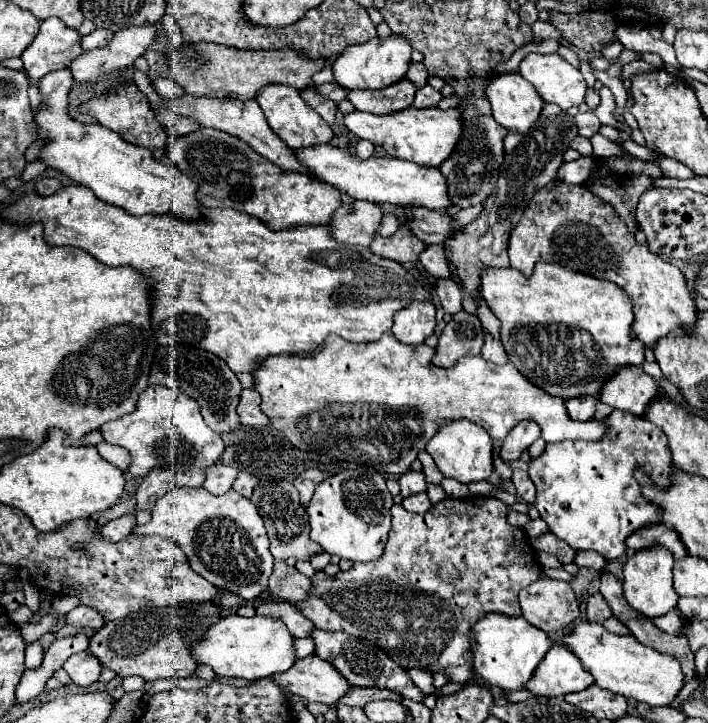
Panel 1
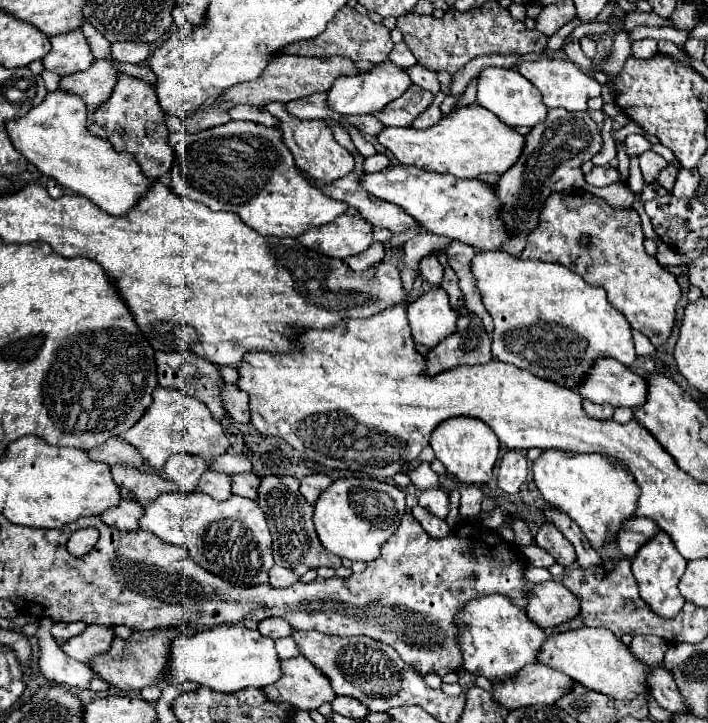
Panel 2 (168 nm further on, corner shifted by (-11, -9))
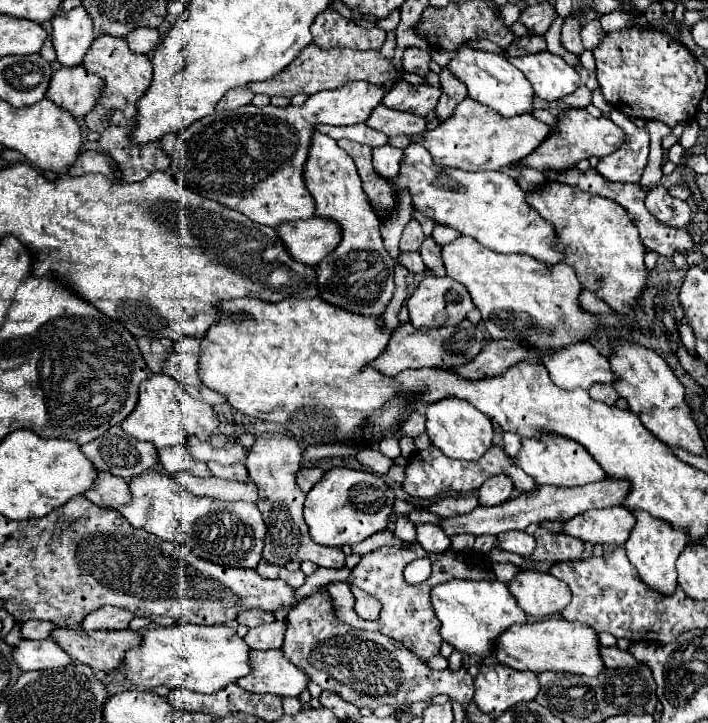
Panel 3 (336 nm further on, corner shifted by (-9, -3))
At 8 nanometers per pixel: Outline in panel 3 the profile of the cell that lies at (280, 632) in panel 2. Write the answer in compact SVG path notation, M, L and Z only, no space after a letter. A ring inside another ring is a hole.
M249 610L249 612L241 612L241 616L235 618L239 624L247 626L247 628L255 628L255 626L261 626L261 624L267 624L267 622L273 622L275 616L271 612L261 612L261 610Z

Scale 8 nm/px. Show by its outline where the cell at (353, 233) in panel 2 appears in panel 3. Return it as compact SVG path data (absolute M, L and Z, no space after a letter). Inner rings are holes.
M325 218L293 220L279 224L275 230L293 260L307 266L317 266L341 240L341 228Z

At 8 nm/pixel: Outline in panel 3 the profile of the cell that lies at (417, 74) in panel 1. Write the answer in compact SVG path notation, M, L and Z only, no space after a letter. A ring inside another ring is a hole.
M411 46L411 48L405 50L401 64L403 64L403 70L405 72L413 72L413 74L419 74L419 76L427 76L427 72L429 72L429 60L431 60L429 52Z

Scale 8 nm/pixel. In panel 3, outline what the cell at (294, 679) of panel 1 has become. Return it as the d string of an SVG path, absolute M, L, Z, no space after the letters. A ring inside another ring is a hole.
M251 650L249 662L253 664L253 672L235 682L247 692L299 696L307 688L309 678L285 658L283 650Z

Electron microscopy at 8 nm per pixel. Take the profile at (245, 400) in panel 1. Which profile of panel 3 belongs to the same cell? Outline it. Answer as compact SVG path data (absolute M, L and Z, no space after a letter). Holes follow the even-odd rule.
M173 352L167 360L165 360L165 366L163 366L163 372L165 374L171 374L181 386L185 386L185 390L201 400L201 402L207 402L209 406L217 406L217 404L225 404L227 400L217 394L217 392L211 392L205 384L201 384L199 376L197 376L197 368L199 368L199 362L197 362L197 354L185 354L185 352Z

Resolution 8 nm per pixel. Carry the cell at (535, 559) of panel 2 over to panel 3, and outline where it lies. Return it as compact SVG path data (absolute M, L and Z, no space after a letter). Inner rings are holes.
M501 532L497 538L501 542L501 548L507 552L527 556L535 550L535 538L527 532Z

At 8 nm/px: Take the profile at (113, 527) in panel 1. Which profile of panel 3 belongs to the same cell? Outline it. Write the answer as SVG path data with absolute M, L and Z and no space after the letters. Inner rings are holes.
M99 470L93 488L89 488L85 496L97 506L117 510L119 506L129 502L129 484L109 472Z

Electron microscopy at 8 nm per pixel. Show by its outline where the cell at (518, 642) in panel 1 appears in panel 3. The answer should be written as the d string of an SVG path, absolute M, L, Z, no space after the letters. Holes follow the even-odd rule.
M449 580L437 584L431 592L431 604L441 622L439 632L443 640L469 656L491 656L497 636L505 632L505 628L527 622L527 614L517 606L507 586L497 580Z

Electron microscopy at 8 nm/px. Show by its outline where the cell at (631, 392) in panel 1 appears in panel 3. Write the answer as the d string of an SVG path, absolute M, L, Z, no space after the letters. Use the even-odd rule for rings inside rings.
M581 340L561 352L549 352L543 366L559 388L589 388L595 382L613 384L615 374L609 370L609 360L601 356L589 342Z

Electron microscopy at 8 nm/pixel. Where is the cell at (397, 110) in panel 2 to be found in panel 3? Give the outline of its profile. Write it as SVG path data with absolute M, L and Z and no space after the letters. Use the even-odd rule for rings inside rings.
M401 80L401 82L395 82L393 88L385 94L383 104L387 108L411 112L425 118L429 112L435 110L435 104L439 98L441 98L441 90L435 86L429 86L429 84L415 86Z

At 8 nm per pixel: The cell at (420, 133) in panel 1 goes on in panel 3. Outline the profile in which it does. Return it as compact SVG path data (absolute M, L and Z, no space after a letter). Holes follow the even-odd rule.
M465 98L443 124L439 124L431 132L413 136L411 140L423 144L431 152L433 162L437 166L479 172L479 170L499 170L503 166L521 162L553 132L555 132L553 126L537 120L529 112L525 116L505 118L505 116L497 116L497 112L485 108L483 104Z

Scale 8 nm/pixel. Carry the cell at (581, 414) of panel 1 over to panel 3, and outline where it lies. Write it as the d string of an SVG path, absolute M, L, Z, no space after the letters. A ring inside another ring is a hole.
M593 384L593 388L589 388L589 394L591 394L593 400L605 402L609 406L613 406L619 398L619 394L615 392L615 388L611 384Z

